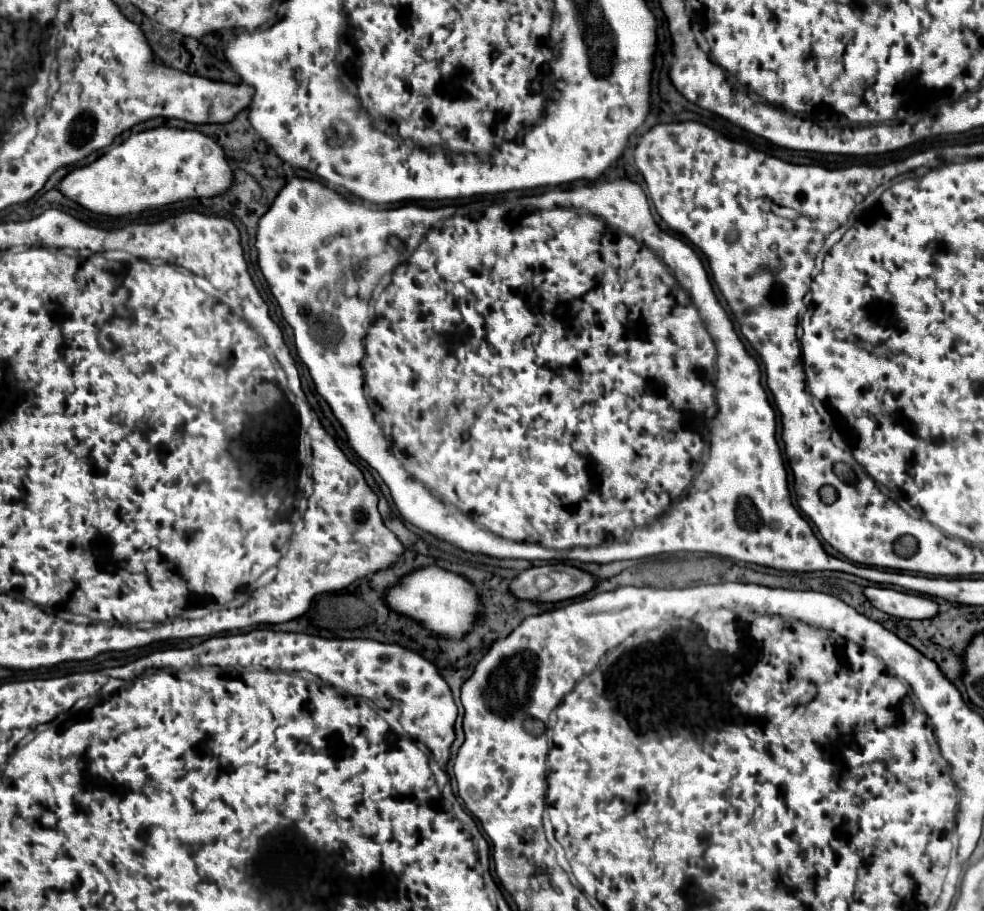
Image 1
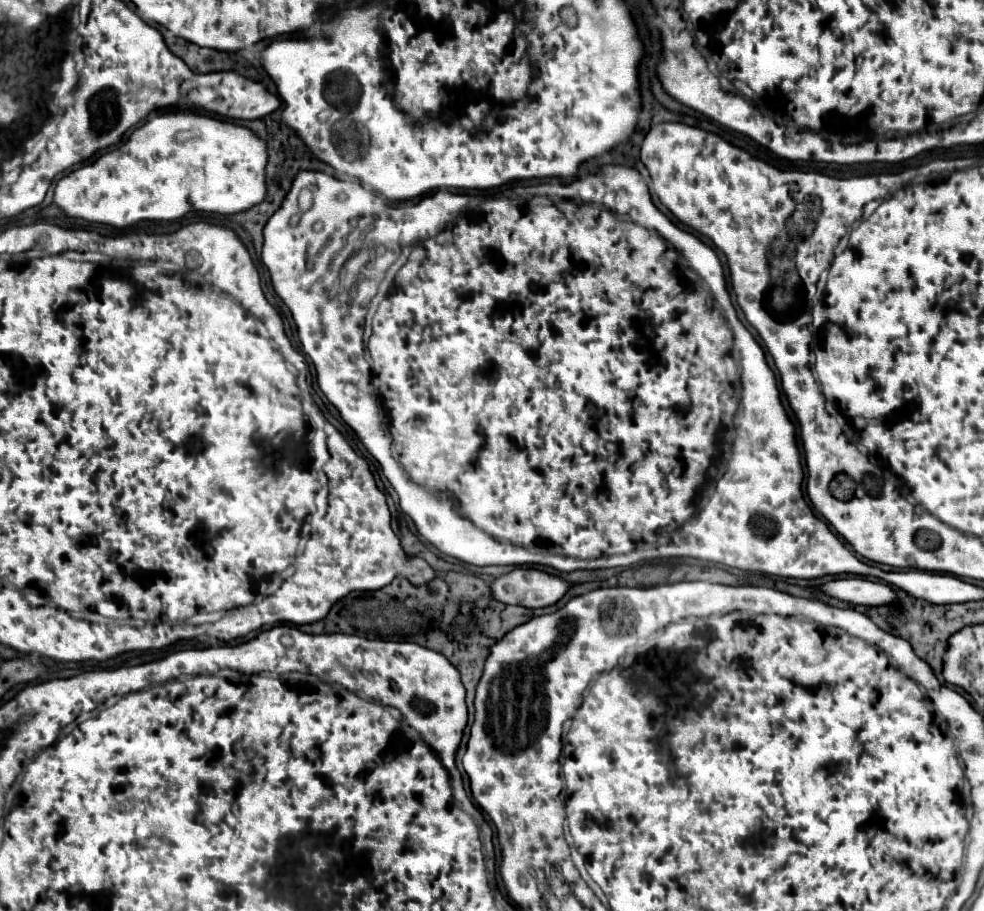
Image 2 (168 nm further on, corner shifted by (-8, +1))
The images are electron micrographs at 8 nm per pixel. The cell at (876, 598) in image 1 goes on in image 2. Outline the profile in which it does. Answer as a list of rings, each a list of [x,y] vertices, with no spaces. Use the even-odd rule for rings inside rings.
[[[835,579],[817,587],[829,597],[851,605],[889,605],[897,603],[897,595],[879,581],[869,579]]]

